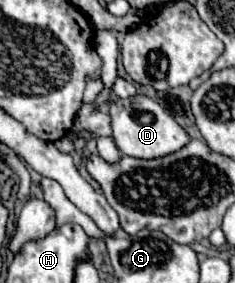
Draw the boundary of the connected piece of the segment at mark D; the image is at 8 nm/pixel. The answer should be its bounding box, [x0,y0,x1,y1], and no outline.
[109,94,189,158]

